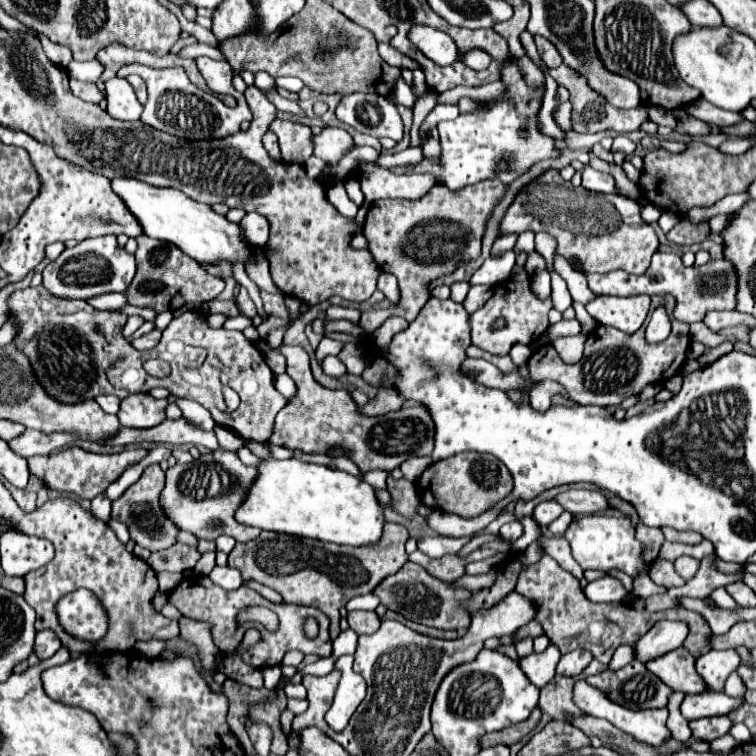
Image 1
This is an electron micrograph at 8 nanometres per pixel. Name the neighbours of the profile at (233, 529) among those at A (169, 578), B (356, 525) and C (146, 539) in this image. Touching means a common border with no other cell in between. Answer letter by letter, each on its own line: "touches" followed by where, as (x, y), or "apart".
A: apart
B: touches (244, 502)
C: touches (163, 507)

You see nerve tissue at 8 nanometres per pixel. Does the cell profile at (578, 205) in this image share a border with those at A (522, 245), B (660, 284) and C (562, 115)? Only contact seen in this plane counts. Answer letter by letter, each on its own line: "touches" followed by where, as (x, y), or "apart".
A: touches (527, 231)
B: touches (624, 270)
C: apart

